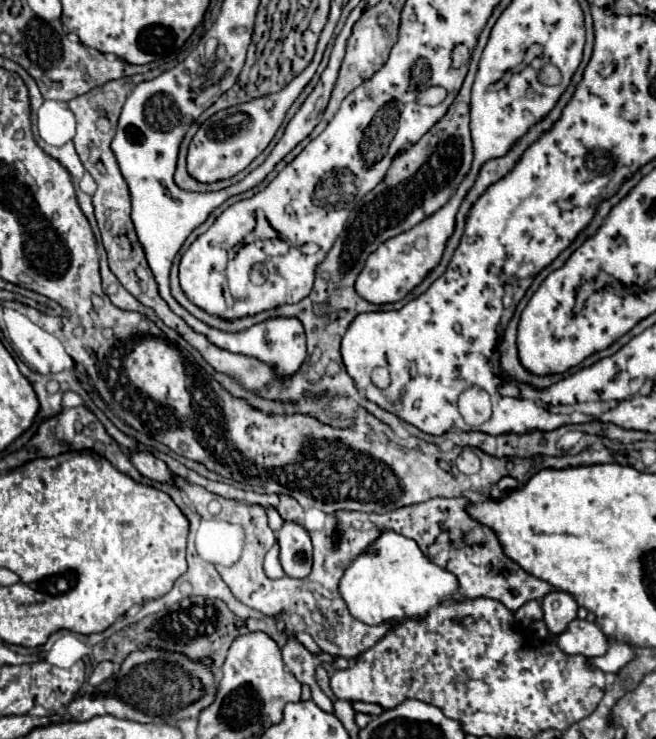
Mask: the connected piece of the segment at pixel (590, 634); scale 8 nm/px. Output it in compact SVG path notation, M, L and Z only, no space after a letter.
M573 619L565 631L553 635L553 643L565 653L581 653L585 657L601 655L609 647L607 637L601 633L597 623L585 619Z

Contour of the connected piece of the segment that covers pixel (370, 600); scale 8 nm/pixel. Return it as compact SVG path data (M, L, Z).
M383 529L379 537L355 557L339 581L339 595L347 603L349 613L367 625L425 619L435 605L457 601L457 589L459 583L453 573L435 565L413 539L389 529Z

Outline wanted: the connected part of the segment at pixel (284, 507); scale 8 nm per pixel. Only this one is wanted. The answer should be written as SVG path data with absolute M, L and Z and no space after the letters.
M279 495L277 511L285 521L301 521L301 525L303 525L303 509L297 503L297 499L293 499L289 495Z

